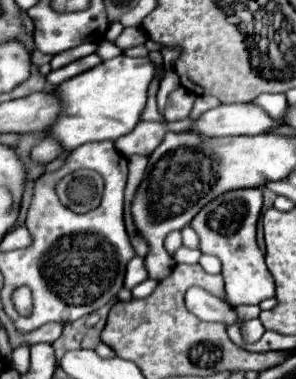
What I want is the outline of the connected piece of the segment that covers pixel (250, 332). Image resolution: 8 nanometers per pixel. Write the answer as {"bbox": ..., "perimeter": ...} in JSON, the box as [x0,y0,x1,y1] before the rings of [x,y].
{"bbox":[240,318,264,342],"perimeter":[[[256,318],[256,320],[246,320],[244,324],[240,324],[240,330],[242,330],[242,336],[246,342],[258,342],[264,334],[264,328],[262,328],[262,322]]]}

